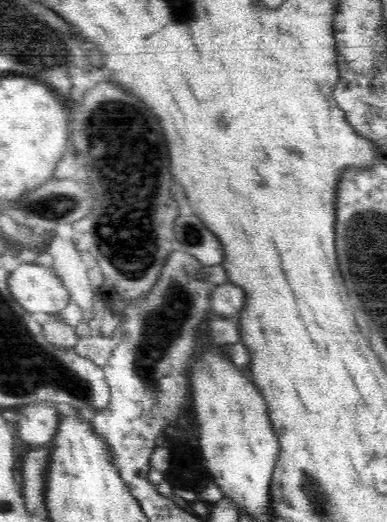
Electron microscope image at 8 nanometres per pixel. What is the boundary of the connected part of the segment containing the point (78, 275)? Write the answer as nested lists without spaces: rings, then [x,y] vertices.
[[[56,235],[47,244],[47,252],[53,258],[51,270],[68,289],[71,300],[82,310],[88,309],[94,315],[95,310],[92,303],[97,294],[90,286],[86,264],[80,256],[76,243],[72,239],[64,240]]]

